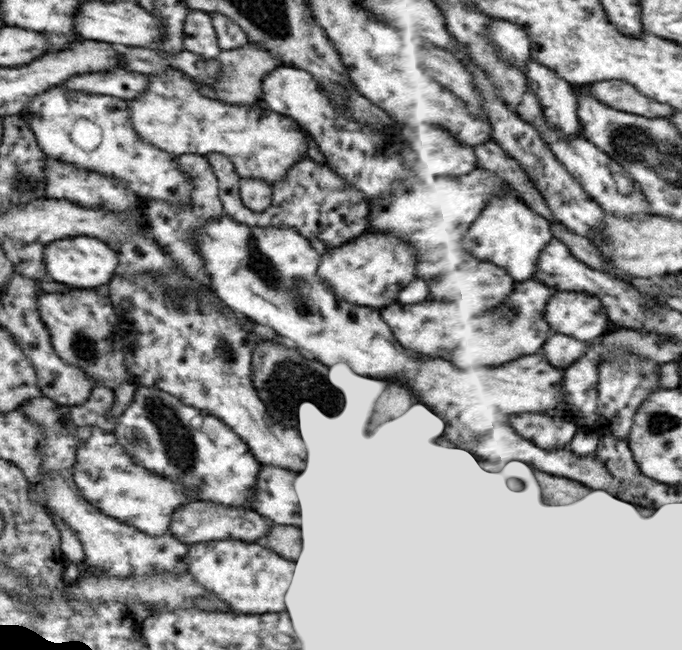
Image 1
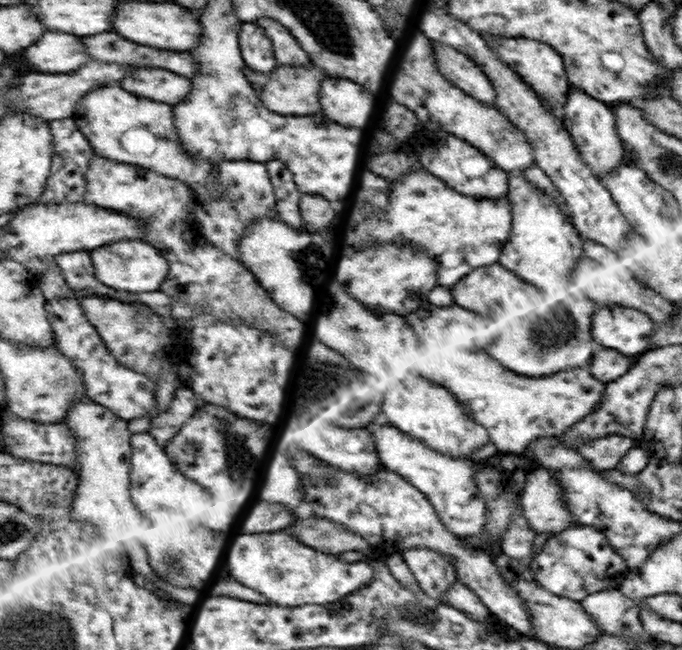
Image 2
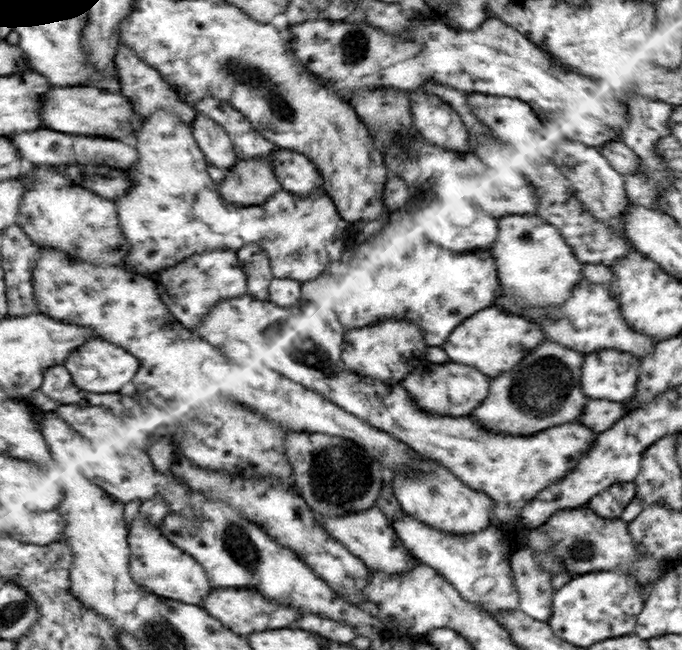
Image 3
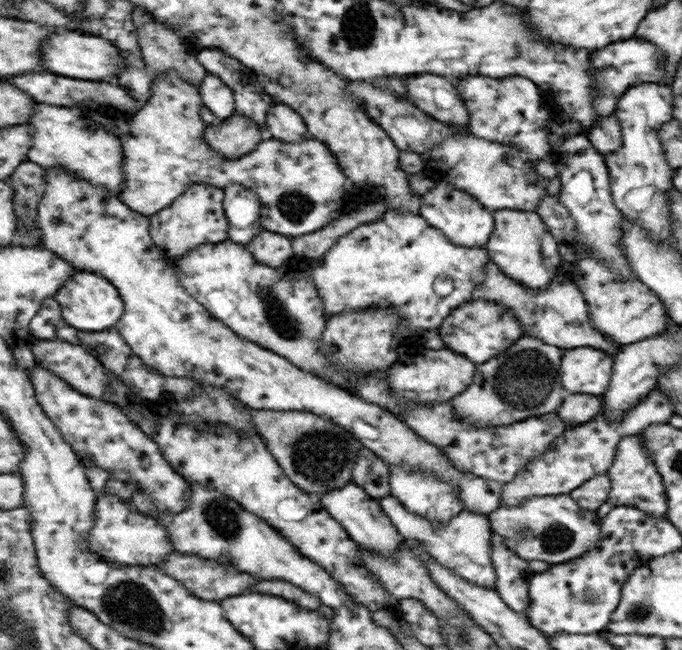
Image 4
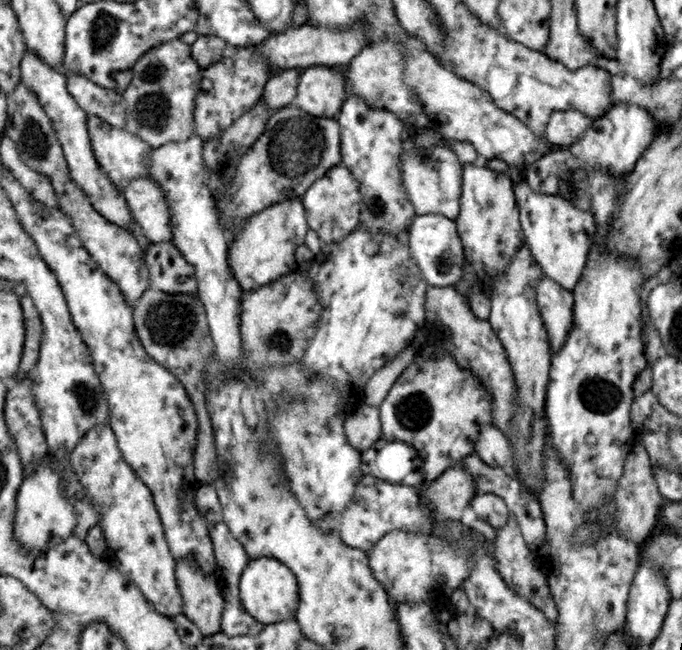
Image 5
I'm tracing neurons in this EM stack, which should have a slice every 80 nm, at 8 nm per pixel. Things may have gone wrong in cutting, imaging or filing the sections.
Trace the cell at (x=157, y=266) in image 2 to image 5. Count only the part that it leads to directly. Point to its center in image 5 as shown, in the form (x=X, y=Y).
(x=269, y=588)

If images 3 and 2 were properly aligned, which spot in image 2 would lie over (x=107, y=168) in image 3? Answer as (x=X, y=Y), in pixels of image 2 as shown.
(x=159, y=72)

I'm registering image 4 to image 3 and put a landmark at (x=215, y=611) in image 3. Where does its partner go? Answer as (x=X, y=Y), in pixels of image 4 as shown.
(x=189, y=576)

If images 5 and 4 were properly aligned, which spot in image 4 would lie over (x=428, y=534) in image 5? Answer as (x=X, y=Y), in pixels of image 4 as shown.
(x=179, y=158)

